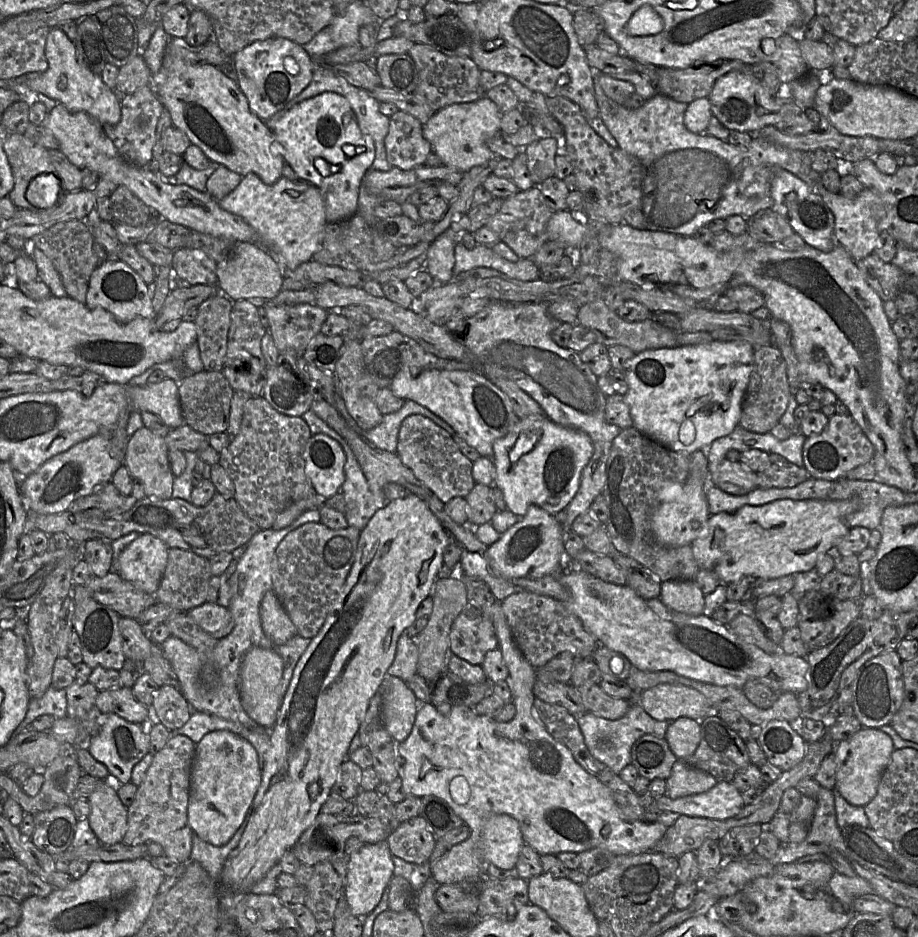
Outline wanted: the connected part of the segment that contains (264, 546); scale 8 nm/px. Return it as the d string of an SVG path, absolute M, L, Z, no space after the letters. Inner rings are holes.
M319 509L304 512L291 525L281 530L260 529L247 544L247 550L240 558L236 572L229 579L232 598L228 608L234 618L235 626L230 634L218 640L211 652L210 662L205 654L199 653L174 635L170 635L161 645L158 645L177 676L179 691L193 711L216 715L247 728L262 728L244 710L239 694L241 662L244 655L254 647L272 650L282 658L283 675L280 682L280 696L284 697L294 668L311 639L296 634L283 645L274 644L262 629L260 604L265 593L273 590L272 560L277 546L289 532L308 522L320 522Z

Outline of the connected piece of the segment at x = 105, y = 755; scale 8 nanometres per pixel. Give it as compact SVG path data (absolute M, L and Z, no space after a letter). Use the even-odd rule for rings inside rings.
M111 713L102 717L99 731L89 741L88 751L96 761L106 766L113 786L116 782L126 784L131 782L135 765L148 753L149 739L149 729Z

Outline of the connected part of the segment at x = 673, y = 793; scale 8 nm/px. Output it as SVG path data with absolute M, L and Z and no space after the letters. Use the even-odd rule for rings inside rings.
M677 760L666 779L666 795L670 799L699 794L715 786L715 778L699 769L696 769L682 760Z

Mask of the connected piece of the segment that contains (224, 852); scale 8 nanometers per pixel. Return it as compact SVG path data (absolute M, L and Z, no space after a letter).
M250 809L231 840L223 846L214 846L193 835L190 861L198 862L207 871L208 875L219 882L224 863L230 853L238 846L241 837L250 820Z

